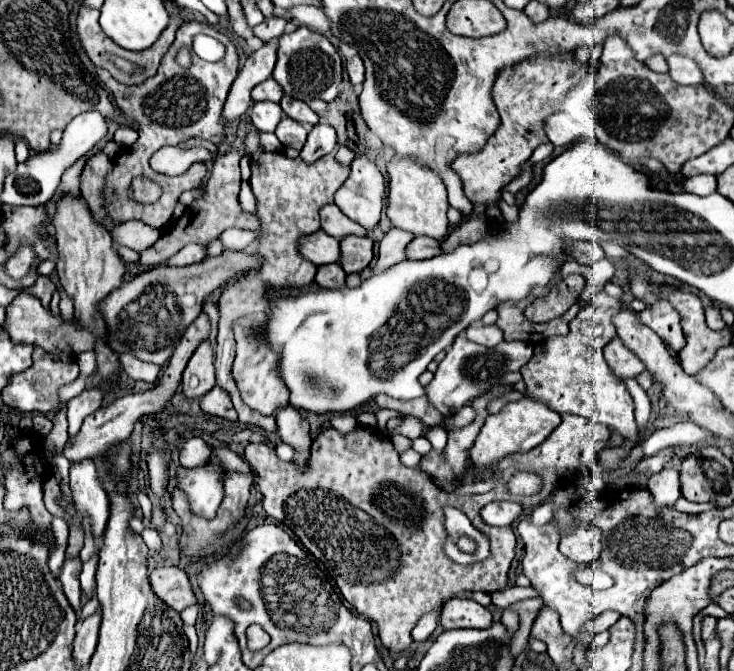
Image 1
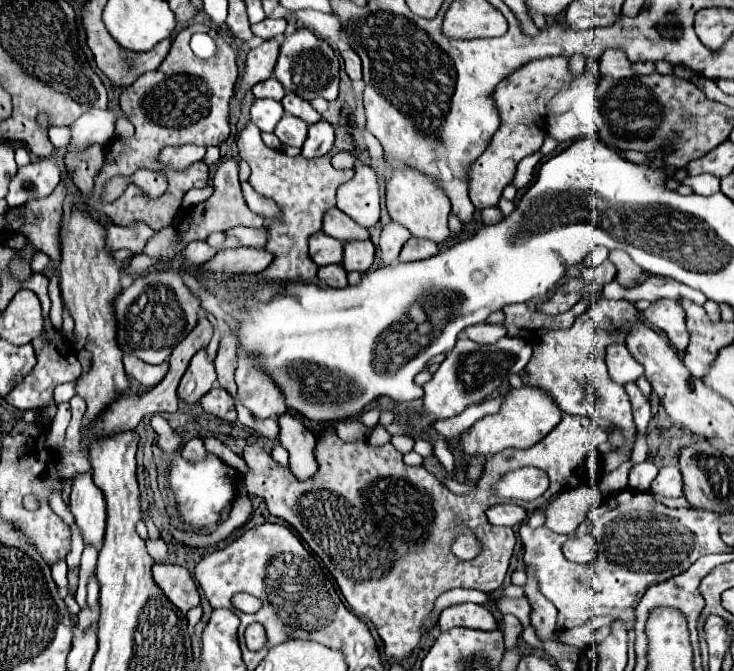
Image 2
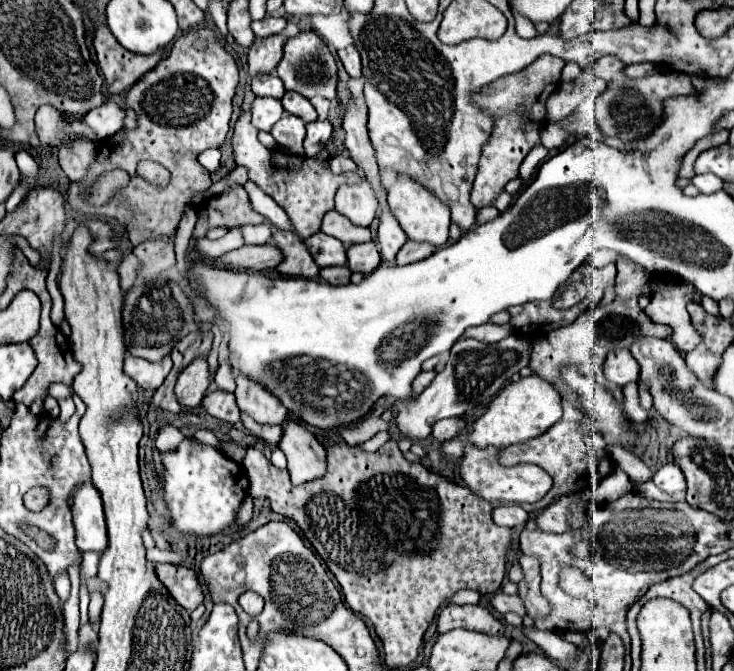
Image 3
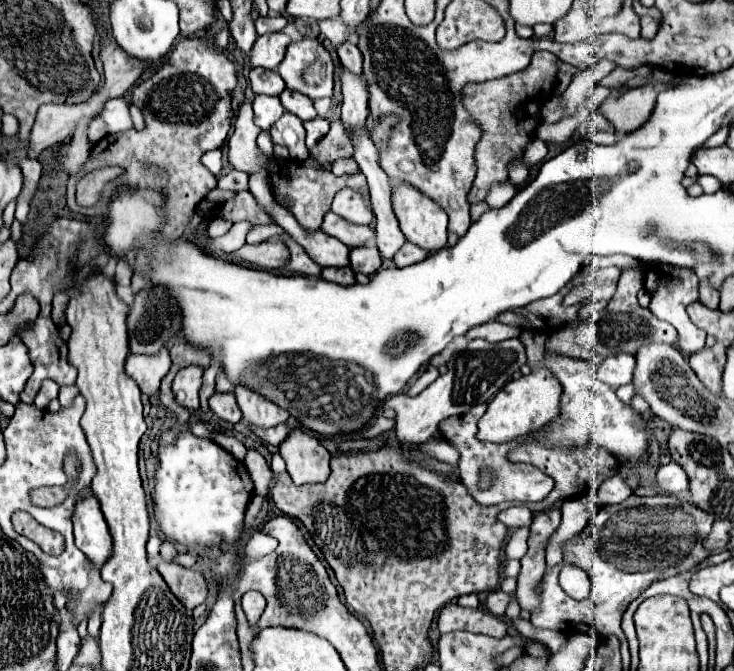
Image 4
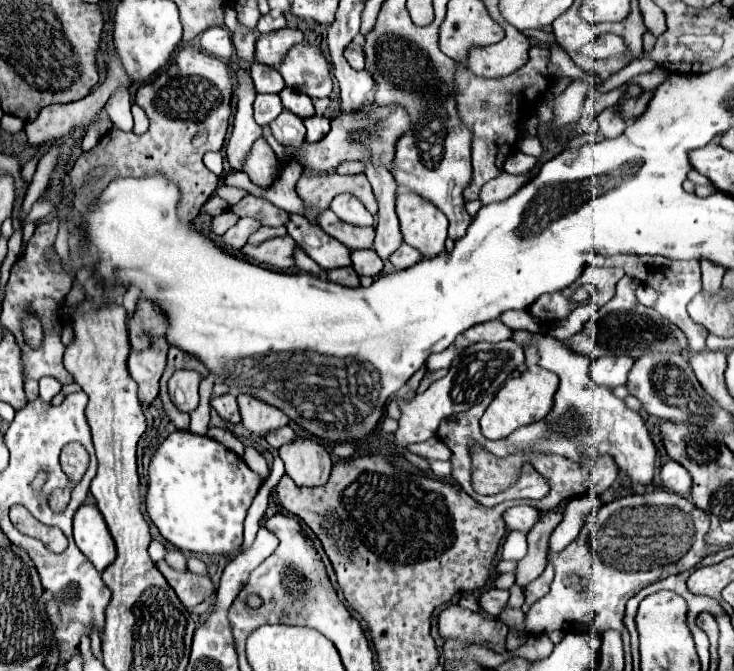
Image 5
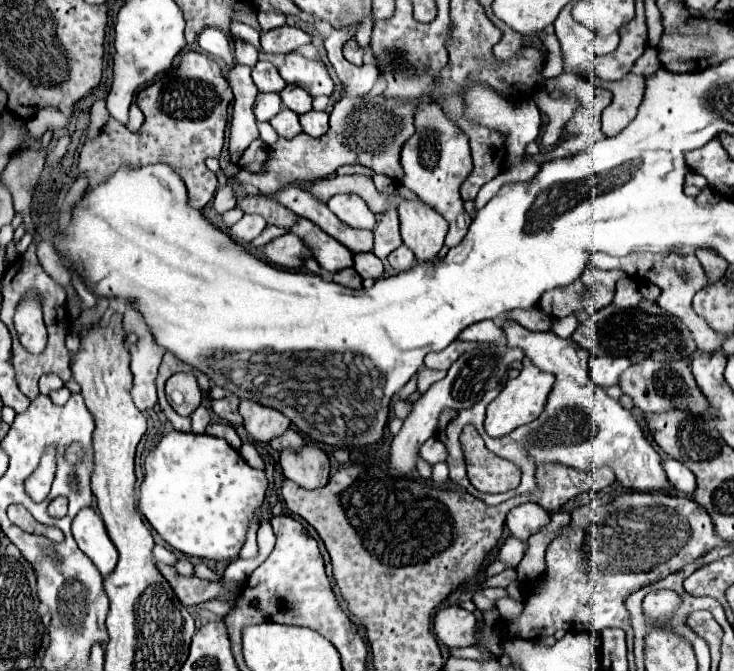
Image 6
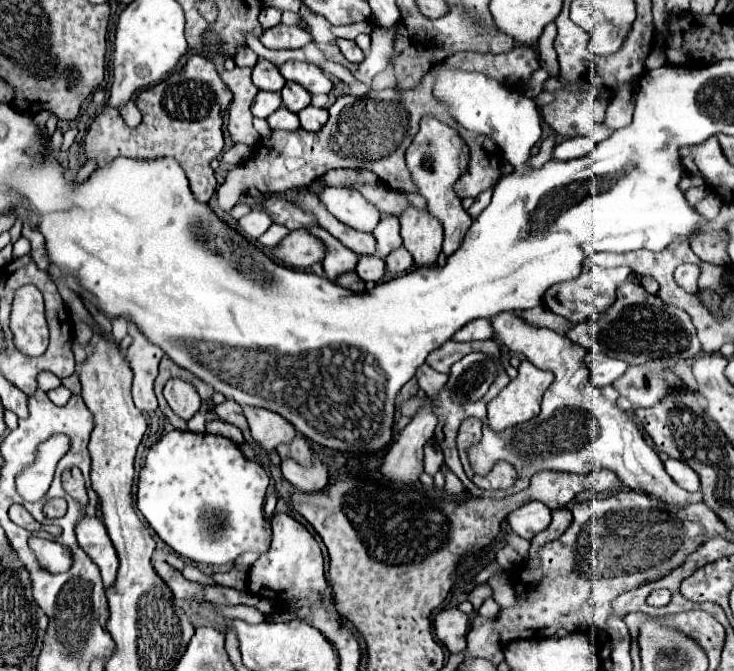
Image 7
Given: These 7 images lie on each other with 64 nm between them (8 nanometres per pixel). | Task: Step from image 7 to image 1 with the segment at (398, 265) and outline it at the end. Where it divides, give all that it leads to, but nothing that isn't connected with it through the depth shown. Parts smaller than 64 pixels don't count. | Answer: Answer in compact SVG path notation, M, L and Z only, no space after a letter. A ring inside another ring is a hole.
M416 236L408 248L406 248L406 256L410 260L428 260L428 258L434 258L438 254L442 254L442 248L440 248L440 240L434 240L434 238L428 238L428 236Z

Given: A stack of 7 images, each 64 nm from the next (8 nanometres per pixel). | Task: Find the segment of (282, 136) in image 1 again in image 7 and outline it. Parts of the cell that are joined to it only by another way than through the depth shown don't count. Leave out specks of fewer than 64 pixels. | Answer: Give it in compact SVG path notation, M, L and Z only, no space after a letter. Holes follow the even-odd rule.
M280 106L280 108L278 108L272 116L268 116L266 120L268 120L268 124L270 124L270 128L272 128L272 130L286 130L286 132L294 132L294 130L298 130L298 128L300 128L298 116L296 116L296 114L292 114L292 112L288 112L288 108L284 108L284 106Z

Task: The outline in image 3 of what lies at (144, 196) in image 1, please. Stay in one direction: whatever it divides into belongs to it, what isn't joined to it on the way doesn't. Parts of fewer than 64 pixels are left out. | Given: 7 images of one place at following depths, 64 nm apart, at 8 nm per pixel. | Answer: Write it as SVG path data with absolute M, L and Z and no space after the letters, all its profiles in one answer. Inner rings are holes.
M146 160L138 164L138 176L144 178L146 182L150 182L152 186L160 186L160 188L164 188L164 184L168 184L168 180L170 180L166 168L162 168L156 162L146 162Z

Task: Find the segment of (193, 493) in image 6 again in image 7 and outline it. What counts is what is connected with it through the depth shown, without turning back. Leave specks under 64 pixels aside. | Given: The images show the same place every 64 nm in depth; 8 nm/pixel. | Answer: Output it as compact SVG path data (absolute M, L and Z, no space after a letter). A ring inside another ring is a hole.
M168 432L146 456L138 478L136 506L154 532L180 556L202 564L228 564L242 552L266 552L264 496L268 474L242 456L238 444L224 436Z

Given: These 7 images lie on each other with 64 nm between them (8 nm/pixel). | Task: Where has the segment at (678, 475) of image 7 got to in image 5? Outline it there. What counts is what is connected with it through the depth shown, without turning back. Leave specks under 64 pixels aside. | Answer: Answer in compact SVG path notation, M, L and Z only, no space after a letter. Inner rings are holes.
M670 460L662 466L660 482L666 490L670 490L674 494L680 494L680 496L686 496L692 488L692 480L690 480L688 470L684 466L680 466L678 462L674 462L674 460Z

